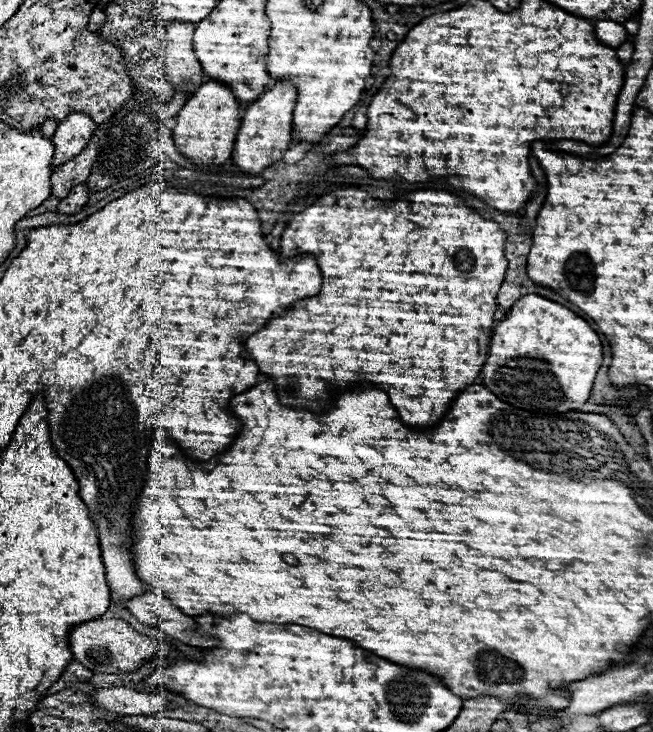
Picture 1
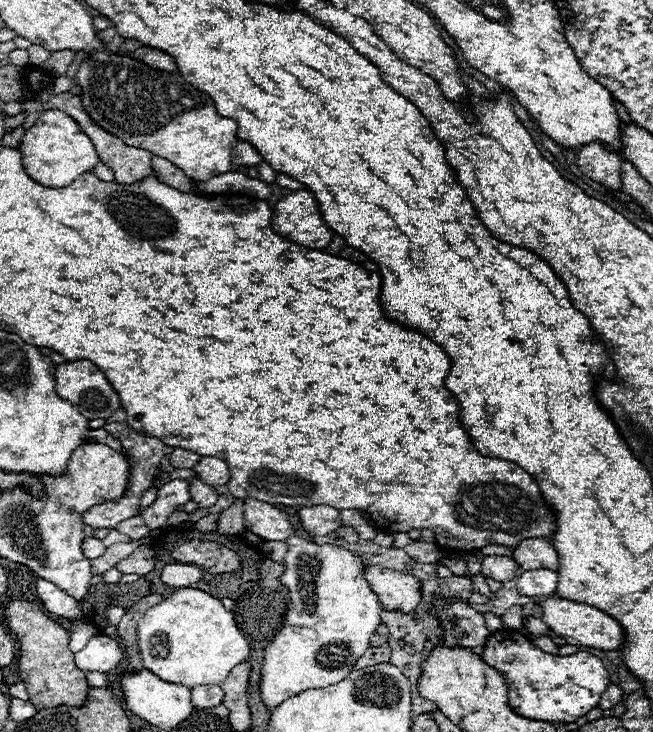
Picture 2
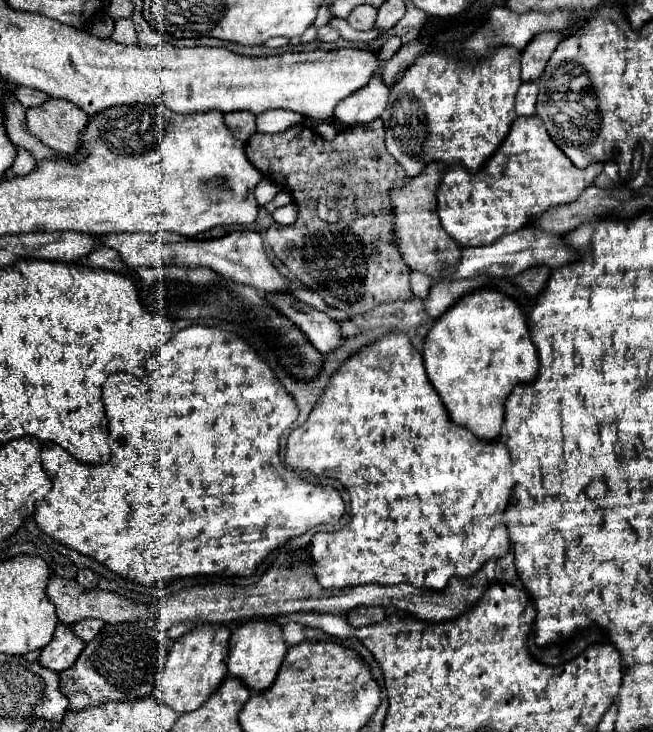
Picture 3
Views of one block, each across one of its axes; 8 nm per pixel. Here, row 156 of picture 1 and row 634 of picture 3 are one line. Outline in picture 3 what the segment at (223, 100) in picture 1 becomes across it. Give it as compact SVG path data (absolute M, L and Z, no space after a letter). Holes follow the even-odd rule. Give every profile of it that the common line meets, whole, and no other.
M196 626L192 632L178 638L168 654L168 660L162 672L154 678L152 696L166 708L174 712L192 712L198 710L224 682L228 676L228 638L230 630L224 626Z

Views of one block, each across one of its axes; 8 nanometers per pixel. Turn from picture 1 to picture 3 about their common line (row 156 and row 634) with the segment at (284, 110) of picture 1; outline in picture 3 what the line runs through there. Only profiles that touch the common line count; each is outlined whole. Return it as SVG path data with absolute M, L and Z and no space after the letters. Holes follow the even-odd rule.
M258 620L258 622L244 622L240 624L232 636L230 636L230 648L228 648L228 674L232 678L242 680L250 690L264 692L268 686L272 686L280 664L286 656L286 642L282 636L282 628L274 622Z

